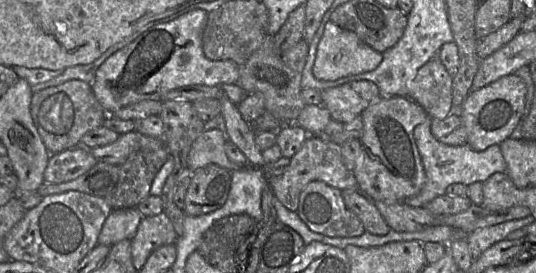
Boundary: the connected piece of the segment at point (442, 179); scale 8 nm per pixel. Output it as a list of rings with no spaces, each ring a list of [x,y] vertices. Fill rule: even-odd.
[[[428,118],[414,128],[414,138],[419,150],[426,181],[421,191],[404,202],[412,207],[425,207],[438,196],[446,194],[448,186],[456,183],[470,185],[484,182],[494,173],[506,172],[507,163],[502,155],[500,144],[488,147],[484,151],[476,151],[468,144],[452,146],[438,141],[431,132],[432,119]]]

